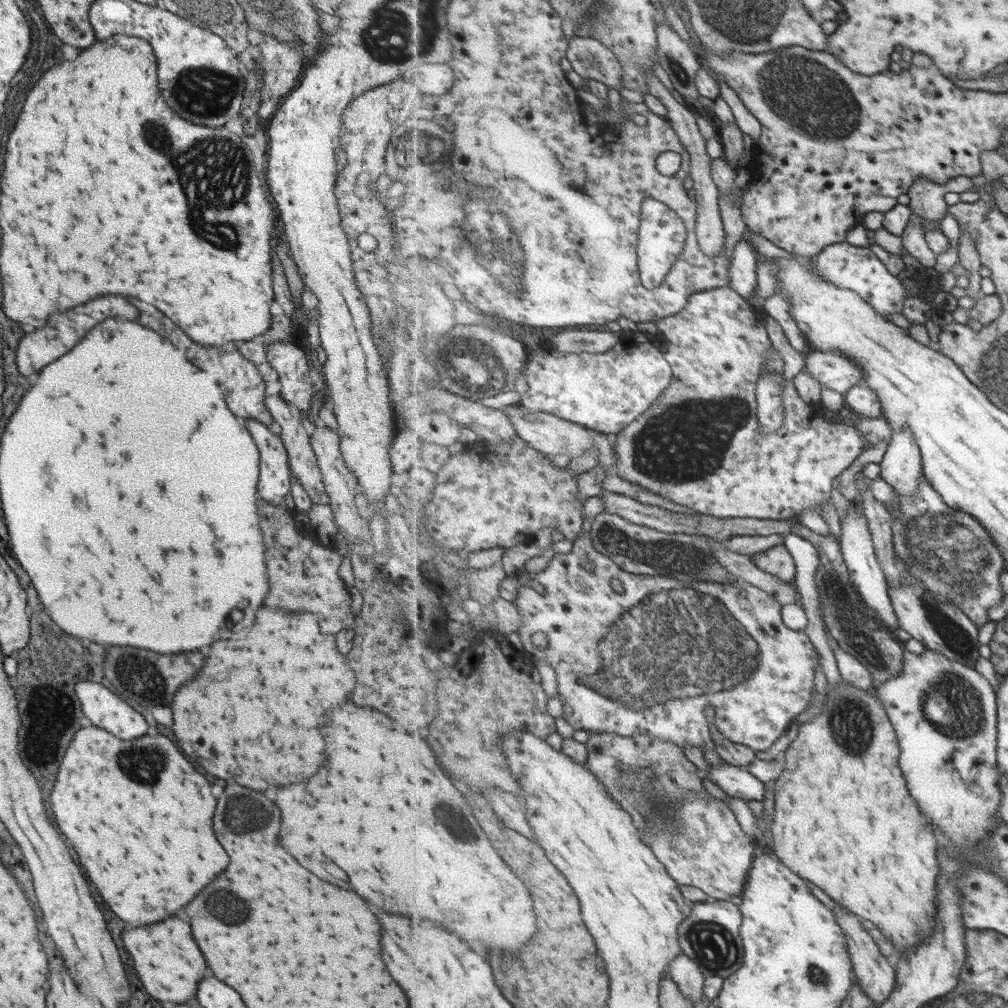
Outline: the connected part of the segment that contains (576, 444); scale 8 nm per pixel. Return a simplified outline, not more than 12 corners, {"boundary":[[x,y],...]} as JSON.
{"boundary":[[507,405],[519,437],[555,458],[597,446],[597,465],[618,474],[615,440],[551,413]]}

